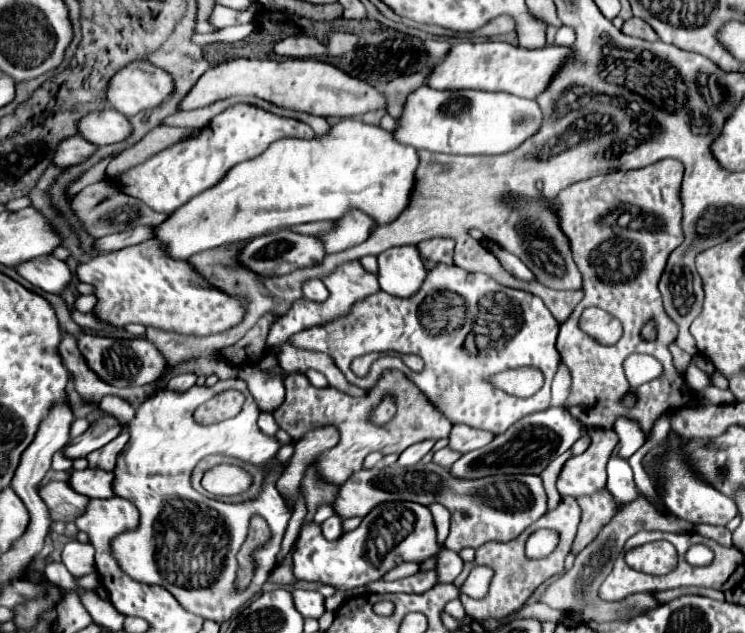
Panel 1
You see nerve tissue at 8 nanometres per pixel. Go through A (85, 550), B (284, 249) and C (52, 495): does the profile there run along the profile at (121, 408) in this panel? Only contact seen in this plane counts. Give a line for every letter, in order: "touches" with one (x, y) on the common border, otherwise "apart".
A: apart
B: apart
C: apart

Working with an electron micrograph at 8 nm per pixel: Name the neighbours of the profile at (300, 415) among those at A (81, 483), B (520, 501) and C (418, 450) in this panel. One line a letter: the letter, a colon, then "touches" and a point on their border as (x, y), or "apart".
A: apart
B: touches (350, 476)
C: touches (416, 443)

